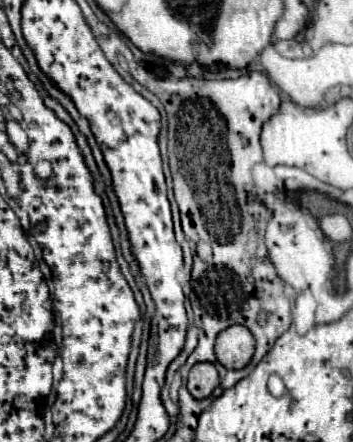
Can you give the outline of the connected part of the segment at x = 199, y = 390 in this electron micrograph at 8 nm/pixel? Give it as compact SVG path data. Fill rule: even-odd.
M195 363L189 371L187 389L195 399L205 399L219 385L219 375L213 363Z

